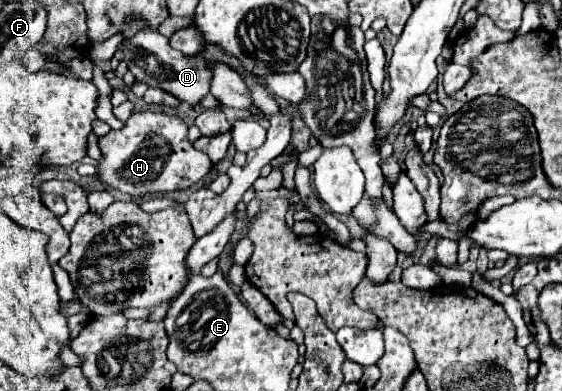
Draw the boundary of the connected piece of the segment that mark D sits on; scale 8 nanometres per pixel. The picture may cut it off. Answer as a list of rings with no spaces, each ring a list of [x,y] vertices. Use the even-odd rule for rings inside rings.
[[[144,26],[144,28],[136,30],[134,36],[124,36],[122,32],[120,32],[120,36],[122,36],[120,52],[122,52],[122,56],[124,56],[124,62],[128,64],[128,72],[130,72],[136,80],[140,80],[140,82],[144,82],[144,84],[148,84],[148,86],[160,88],[160,90],[164,90],[164,92],[168,92],[168,94],[172,94],[172,96],[176,96],[178,100],[188,102],[188,104],[200,104],[200,100],[210,92],[210,72],[208,72],[206,60],[204,60],[200,54],[198,54],[198,56],[184,56],[182,52],[172,50],[170,44],[168,44],[168,38],[162,36],[162,34],[160,34],[156,28],[152,28],[152,26]]]

